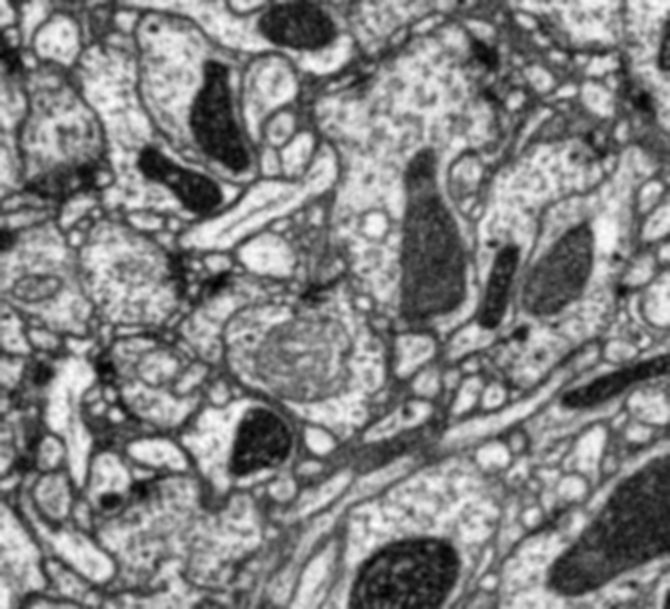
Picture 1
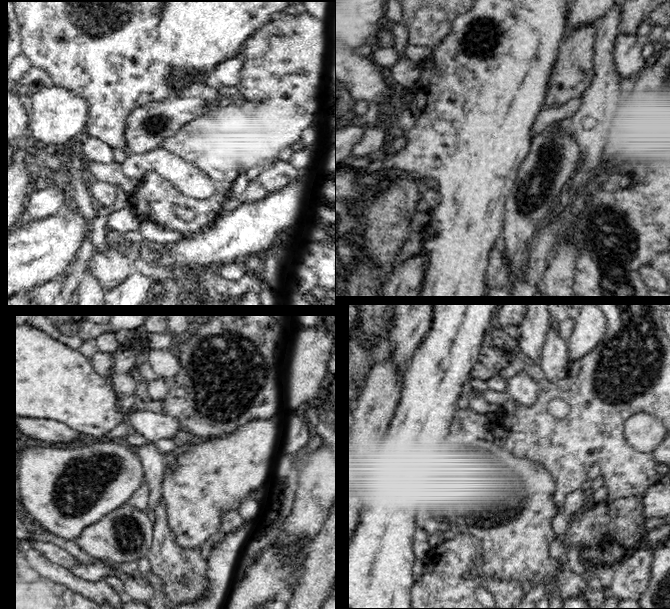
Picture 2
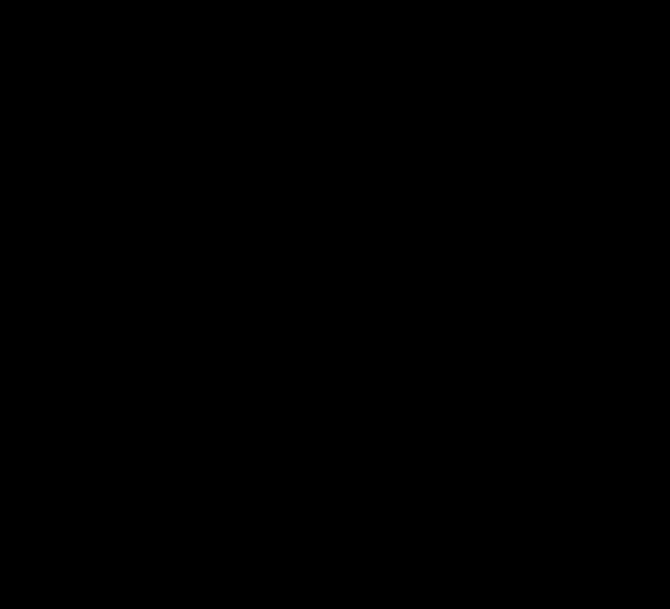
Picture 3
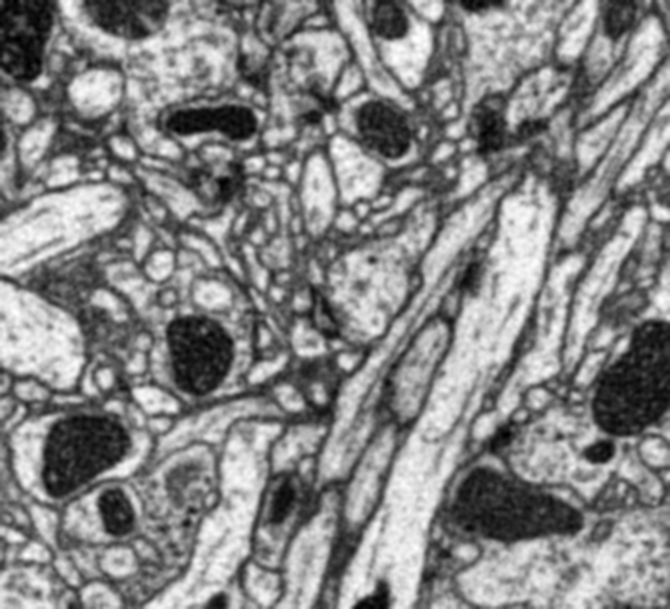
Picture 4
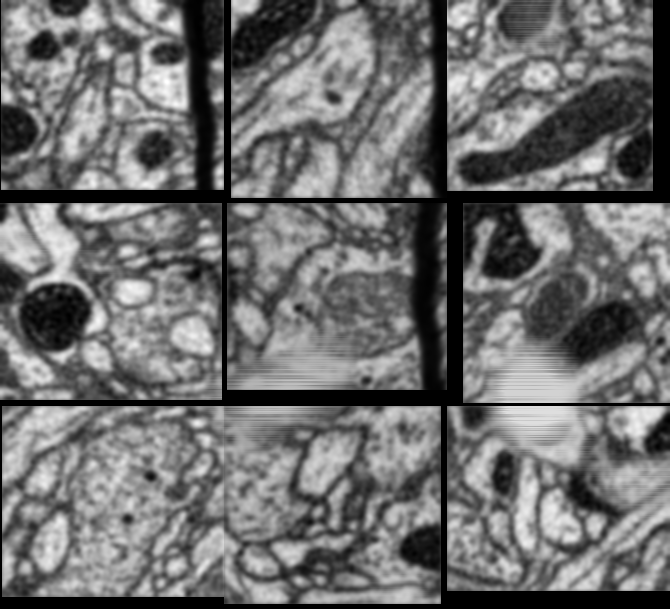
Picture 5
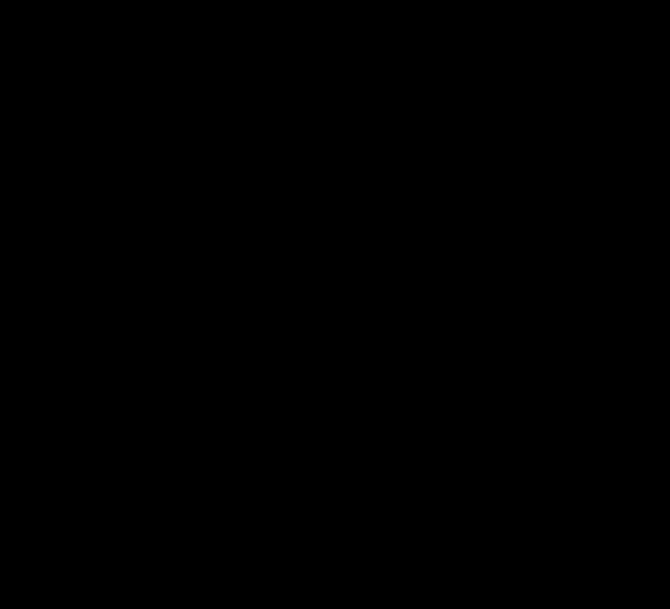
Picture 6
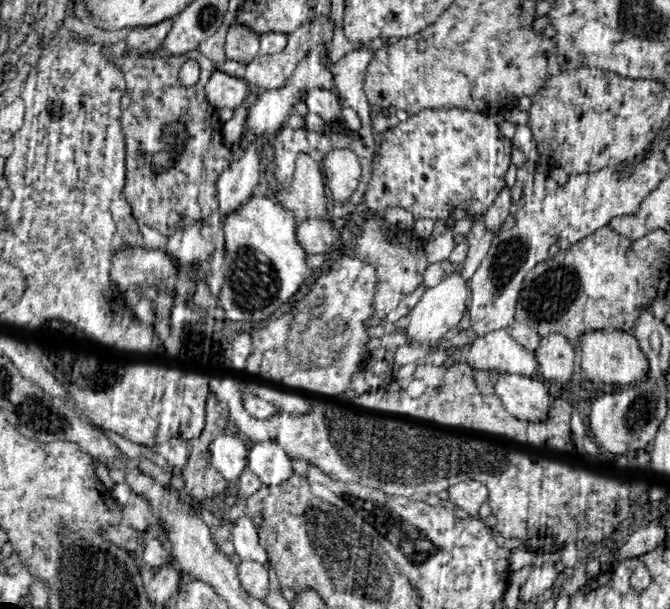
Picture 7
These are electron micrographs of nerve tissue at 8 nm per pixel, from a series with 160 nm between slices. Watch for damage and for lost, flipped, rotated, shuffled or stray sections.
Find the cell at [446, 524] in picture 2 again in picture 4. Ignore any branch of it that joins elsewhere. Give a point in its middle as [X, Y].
[538, 549]

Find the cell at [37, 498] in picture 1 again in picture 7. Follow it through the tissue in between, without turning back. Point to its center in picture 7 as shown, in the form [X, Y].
[241, 44]

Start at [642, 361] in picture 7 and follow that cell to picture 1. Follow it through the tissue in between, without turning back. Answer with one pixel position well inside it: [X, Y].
[270, 83]

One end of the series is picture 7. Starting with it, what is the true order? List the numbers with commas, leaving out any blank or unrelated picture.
7, 1, 5, 4, 2

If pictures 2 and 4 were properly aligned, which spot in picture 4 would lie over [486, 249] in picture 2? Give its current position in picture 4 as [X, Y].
[533, 286]

